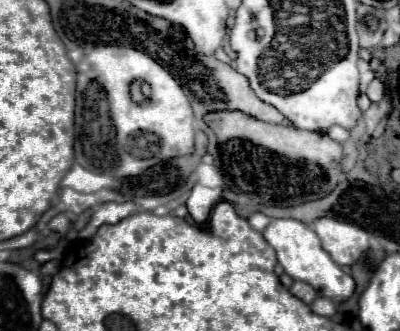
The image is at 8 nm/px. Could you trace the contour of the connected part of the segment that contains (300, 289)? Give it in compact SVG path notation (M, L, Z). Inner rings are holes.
M296 281L296 283L290 287L290 293L292 293L294 297L298 297L300 301L304 301L306 305L310 305L310 303L318 297L318 293L316 293L310 285L306 285L306 283L302 283L302 281Z

